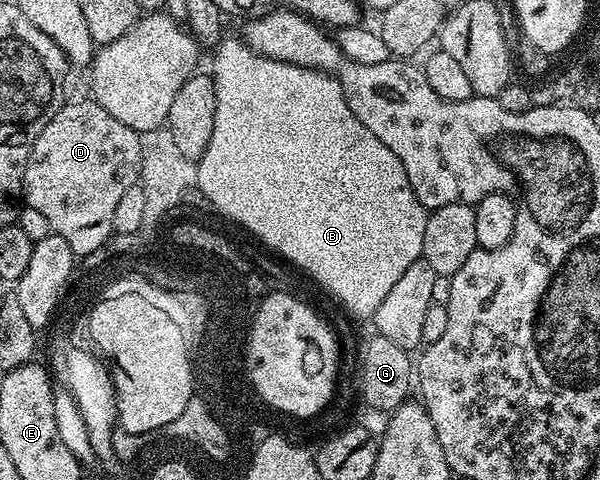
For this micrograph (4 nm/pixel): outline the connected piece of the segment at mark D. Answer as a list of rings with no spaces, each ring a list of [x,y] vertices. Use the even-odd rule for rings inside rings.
[[[94,100],[88,102],[65,101],[64,107],[38,132],[28,163],[24,169],[23,201],[30,208],[42,212],[54,234],[70,244],[72,253],[85,256],[102,248],[114,234],[114,211],[122,195],[140,181],[142,158],[141,135],[126,128],[122,120],[114,120],[106,108]]]

